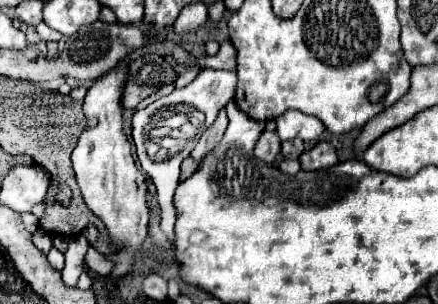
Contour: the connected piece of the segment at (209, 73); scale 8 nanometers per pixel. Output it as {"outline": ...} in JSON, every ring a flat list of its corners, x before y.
{"outline":[[202,69,198,77,186,85,184,89,176,89,170,95,154,101,142,111,136,111,132,117,132,137,136,145,136,153,142,165,142,171,154,181,158,191,158,203,162,205,162,231,168,241,168,251,174,251,174,191,180,183,180,163,190,155,190,151,200,141,202,133,214,123,218,111,234,97,236,89,236,73,218,71,218,69]]}

